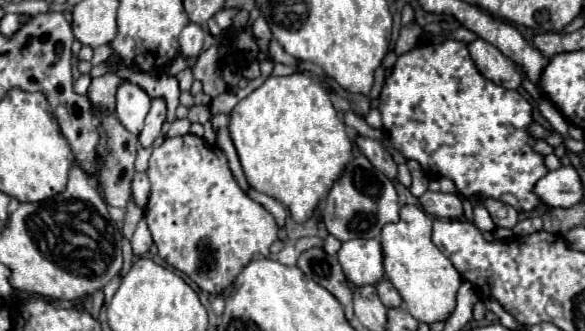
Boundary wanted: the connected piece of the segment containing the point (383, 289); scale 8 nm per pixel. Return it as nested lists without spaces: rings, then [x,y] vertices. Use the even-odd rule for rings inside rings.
[[[389,279],[379,281],[375,287],[377,287],[377,293],[379,293],[379,297],[381,297],[381,301],[383,301],[385,307],[391,309],[391,307],[399,307],[403,303],[401,295],[397,293],[397,289],[393,287],[393,283]]]

